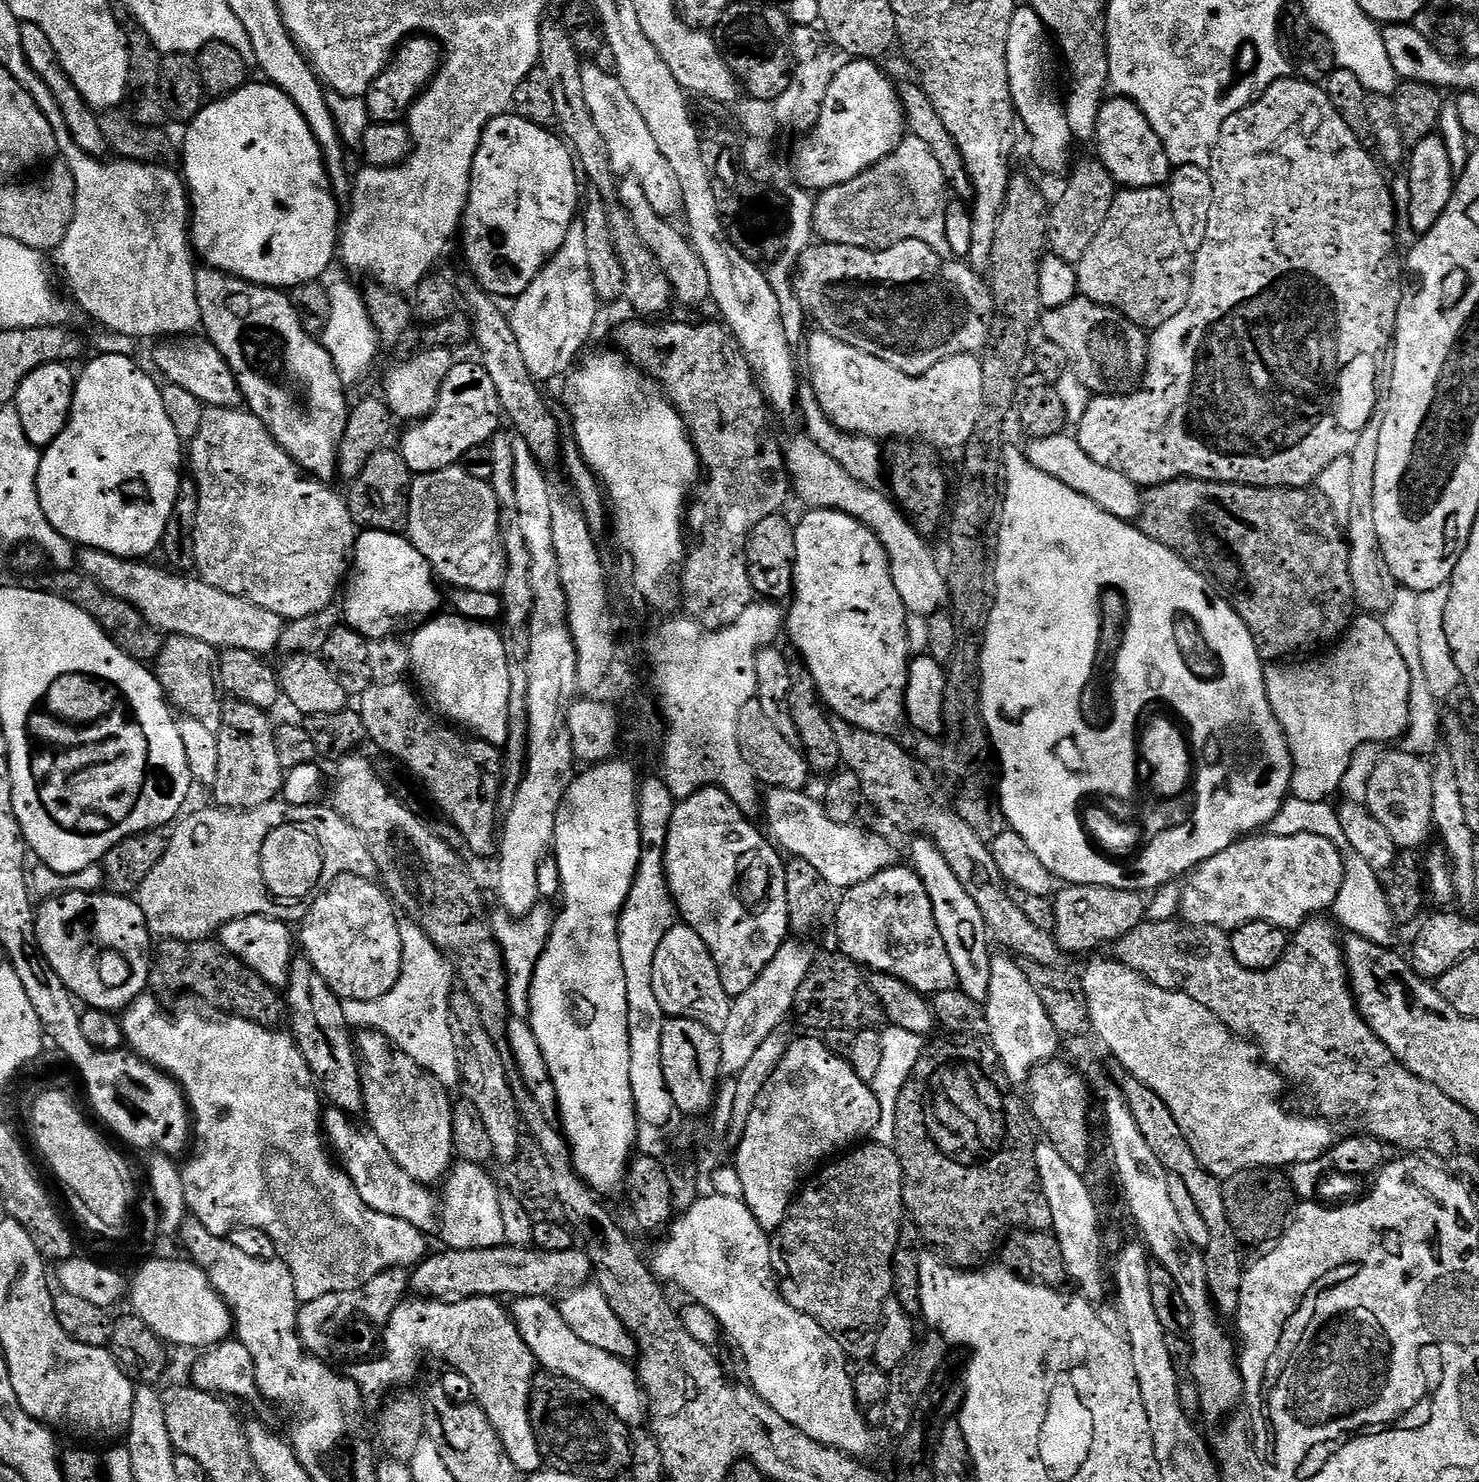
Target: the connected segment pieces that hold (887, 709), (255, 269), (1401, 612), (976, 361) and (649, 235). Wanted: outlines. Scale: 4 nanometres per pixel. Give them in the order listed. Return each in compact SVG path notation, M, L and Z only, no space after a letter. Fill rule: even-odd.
M814 508L805 511L800 524L795 525L796 530L796 586L794 595L791 597L790 605L786 612L786 636L792 639L792 644L804 655L804 664L808 667L807 675L816 684L820 691L820 699L824 707L835 719L845 720L862 730L870 730L874 734L882 734L893 738L899 737L900 731L906 728L906 715L904 712L904 695L908 685L908 665L913 650L908 645L908 617L910 615L907 606L902 602L898 594L898 586L894 586L892 577L892 566L888 561L888 554L882 542L868 529L858 518L850 514L842 514L838 510L829 508Z
M249 82L229 96L221 96L205 103L204 108L187 125L188 133L184 136L184 168L182 175L190 193L190 239L192 247L198 253L199 259L209 268L246 280L249 284L262 284L265 288L291 290L300 284L319 281L320 275L327 270L338 256L338 233L342 228L342 210L338 199L332 190L328 177L327 166L324 164L323 152L307 125L306 118L298 106L282 92L280 88L269 82L255 84Z
M1397 587L1394 594L1394 606L1390 606L1390 610L1384 612L1382 619L1386 626L1386 631L1390 634L1390 638L1394 638L1394 646L1398 646L1402 659L1406 661L1406 666L1412 675L1410 722L1408 723L1408 731L1402 737L1403 751L1417 754L1432 754L1442 744L1442 712L1440 716L1441 705L1434 698L1434 694L1430 694L1430 685L1426 682L1426 673L1422 671L1422 653L1420 640L1418 639L1420 602L1421 597L1414 590Z
M819 330L813 333L806 340L808 372L812 375L810 383L822 410L843 432L868 436L877 442L893 438L904 442L923 442L937 450L960 450L970 444L979 416L984 412L983 366L979 355L946 358L923 376L911 376L890 366L890 362L882 362L882 358L874 358L874 354L866 354L854 346L846 346L846 342L838 342L838 338L830 334Z
M628 178L619 185L620 202L624 209L628 211L628 216L634 222L642 242L658 258L660 268L664 272L664 277L670 282L675 299L684 304L692 304L695 300L707 301L710 297L710 280L707 278L705 266L702 258L692 247L691 239L683 231L672 225L671 219L659 216L650 206L649 199L646 198L645 191L636 179Z

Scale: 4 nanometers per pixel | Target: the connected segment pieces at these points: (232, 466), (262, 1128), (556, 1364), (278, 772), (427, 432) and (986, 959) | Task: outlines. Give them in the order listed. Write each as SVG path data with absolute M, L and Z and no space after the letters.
M205 407L204 418L198 434L190 442L190 464L192 460L190 476L195 480L200 494L200 513L198 514L196 545L194 546L196 555L194 568L199 579L226 594L234 594L238 598L254 602L254 606L274 610L274 614L278 614L285 622L308 618L310 615L318 614L319 611L326 610L334 604L336 591L340 592L342 585L349 579L350 569L353 567L353 556L356 553L358 529L356 523L352 521L347 499L343 495L339 496L325 481L317 480L309 476L307 472L303 472L292 461L290 454L272 437L270 430L256 417L254 412L249 412L243 407Z
M145 994L140 996L136 1001L128 1005L126 1011L122 1016L122 1027L124 1029L124 1043L135 1055L140 1059L145 1060L147 1064L152 1065L153 1068L159 1068L161 1072L166 1076L172 1077L181 1088L184 1089L184 1099L188 1101L188 1107L190 1109L190 1120L194 1125L194 1136L196 1140L196 1157L189 1162L188 1165L183 1165L180 1177L182 1178L182 1186L184 1187L184 1193L186 1194L186 1202L188 1203L188 1210L191 1217L195 1220L195 1223L200 1224L203 1228L211 1234L211 1236L229 1237L232 1230L236 1228L254 1228L260 1232L264 1232L272 1239L272 1244L276 1247L275 1255L279 1259L286 1262L286 1266L290 1266L290 1274L294 1277L294 1290L296 1291L296 1299L300 1302L314 1302L314 1298L322 1298L322 1294L334 1294L335 1292L349 1292L355 1288L362 1287L366 1282L373 1280L378 1274L383 1272L391 1272L394 1268L403 1268L405 1270L415 1269L416 1265L421 1260L425 1259L429 1255L430 1249L428 1249L428 1240L423 1231L414 1226L410 1226L410 1222L402 1222L402 1218L390 1218L390 1214L378 1214L378 1210L370 1210L370 1206L366 1206L366 1202L362 1202L362 1194L358 1194L358 1190L354 1186L354 1182L350 1182L350 1178L344 1173L344 1169L340 1167L339 1163L334 1159L333 1153L330 1151L325 1137L322 1135L322 1097L312 1079L312 1071L306 1066L306 1058L302 1058L302 1054L298 1050L295 1040L291 1035L285 1034L284 1036L272 1026L265 1026L263 1024L255 1024L253 1020L246 1020L242 1016L234 1016L231 1014L212 1014L216 1016L207 1016L204 1012L199 1012L196 1008L184 1008L181 1012L176 1012L173 1016L167 1016L166 1013L160 1009L160 1004L155 1000L151 994Z
M542 1296L513 1299L510 1315L543 1371L570 1378L570 1382L578 1382L578 1386L590 1390L600 1399L601 1404L611 1408L623 1424L635 1426L643 1420L645 1423L644 1389L640 1386L637 1369L629 1361L620 1360L606 1350L598 1350L598 1346L589 1346L587 1342L582 1342L582 1338L578 1338L578 1334L574 1334L570 1326L566 1326L566 1318L562 1318L559 1307L551 1299Z
M235 698L224 705L224 719L218 729L218 778L211 785L210 792L216 795L215 803L221 808L243 810L266 806L266 802L277 799L284 791L286 769L278 762L276 728L267 711L254 704L247 704Z
M456 362L450 374L446 374L446 382L442 382L434 410L425 420L409 427L412 429L401 438L398 451L414 474L451 468L459 465L470 450L487 445L501 427L500 420L502 409L498 390L494 388L494 381L490 374L486 374L483 364Z
M916 838L913 840L916 841L912 844L910 867L918 874L922 886L930 898L930 906L934 910L934 922L938 926L938 934L942 934L942 942L946 942L946 954L950 954L950 962L954 966L957 985L960 991L965 992L971 1000L977 1002L987 1001L990 966L992 965L994 952L993 949L988 949L990 933L986 926L986 918L982 918L982 910L978 910L974 898L970 898L970 894L966 894L966 886L962 886L962 882L958 882L958 878L954 878L954 870L950 870L946 858L942 858L942 852L936 848L935 844L927 838Z

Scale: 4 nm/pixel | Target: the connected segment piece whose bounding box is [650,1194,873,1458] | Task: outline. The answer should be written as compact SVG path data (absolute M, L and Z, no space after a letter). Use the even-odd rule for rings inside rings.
M709 1195L709 1200L697 1198L694 1206L690 1206L688 1212L679 1213L674 1220L674 1228L676 1224L676 1240L672 1236L668 1236L656 1249L652 1252L652 1260L650 1256L650 1267L653 1276L665 1285L676 1283L686 1295L689 1296L689 1301L695 1302L699 1307L710 1310L710 1314L714 1314L714 1318L720 1324L723 1335L729 1336L736 1343L738 1351L744 1355L744 1368L748 1371L746 1377L747 1383L752 1391L757 1392L764 1401L767 1402L774 1410L778 1410L778 1414L782 1414L782 1418L786 1418L786 1422L790 1422L790 1426L798 1426L798 1430L802 1430L802 1434L806 1434L814 1442L825 1444L831 1448L837 1448L839 1452L853 1458L864 1458L864 1455L872 1448L872 1432L873 1429L864 1421L864 1415L860 1413L858 1402L854 1398L854 1386L852 1385L852 1376L848 1372L848 1364L850 1365L849 1357L846 1355L846 1349L840 1345L834 1337L828 1335L822 1326L818 1326L818 1322L814 1322L806 1314L802 1314L798 1310L794 1310L792 1306L784 1301L780 1295L777 1277L772 1271L772 1241L769 1233L764 1231L764 1228L758 1226L758 1222L750 1210L746 1207L741 1198L726 1198L718 1195ZM704 1215L708 1215L708 1236L716 1244L696 1244L700 1240L700 1231L704 1228Z

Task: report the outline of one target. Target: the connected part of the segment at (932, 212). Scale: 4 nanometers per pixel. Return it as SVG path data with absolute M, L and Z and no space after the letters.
M908 134L889 156L858 178L819 193L813 206L813 226L815 235L826 244L849 244L877 252L898 242L917 240L926 242L934 254L951 257L952 237L946 234L949 203L950 189L934 150L922 138Z

